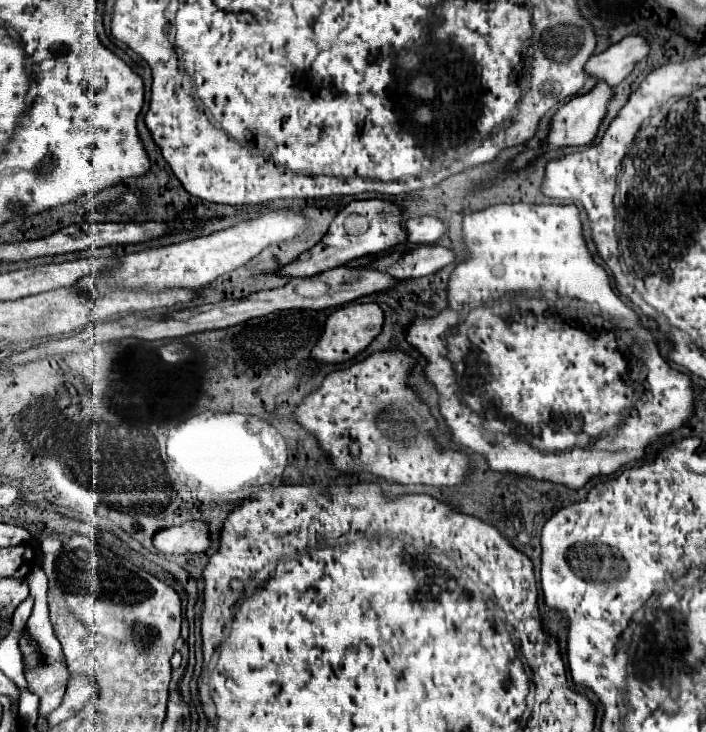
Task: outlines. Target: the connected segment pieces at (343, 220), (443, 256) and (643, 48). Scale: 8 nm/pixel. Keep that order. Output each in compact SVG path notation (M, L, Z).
M384 199L352 201L334 217L324 239L310 251L306 251L298 261L284 267L282 273L290 275L290 277L314 275L314 273L320 273L320 271L326 271L332 267L346 265L348 261L356 259L356 257L382 253L382 251L392 249L394 245L406 243L406 241L408 241L408 231L404 229L404 211L400 205L396 205L392 201L384 201Z
M418 245L404 253L386 255L368 267L374 267L378 271L388 271L396 279L412 279L412 277L432 275L454 261L456 253L448 247Z
M630 35L616 45L610 45L604 53L592 55L590 61L586 63L586 73L594 75L596 79L604 79L616 87L632 73L638 61L648 57L648 53L650 53L648 39L640 35Z

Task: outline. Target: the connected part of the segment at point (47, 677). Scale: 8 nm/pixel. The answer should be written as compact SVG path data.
M42 665L34 671L26 671L28 689L40 697L40 715L58 709L66 693L68 673L64 665Z

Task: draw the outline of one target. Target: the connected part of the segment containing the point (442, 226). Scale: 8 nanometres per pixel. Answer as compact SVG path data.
M438 217L408 219L406 229L410 229L410 243L436 243L448 233L448 225Z

